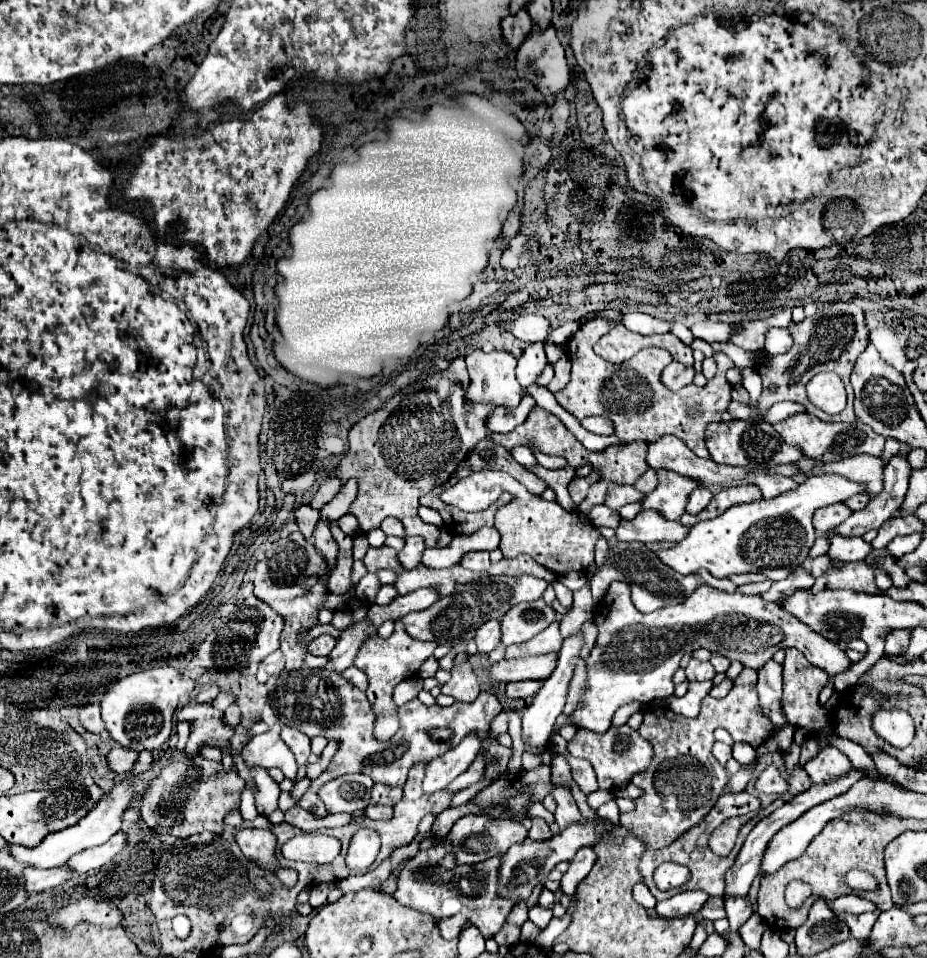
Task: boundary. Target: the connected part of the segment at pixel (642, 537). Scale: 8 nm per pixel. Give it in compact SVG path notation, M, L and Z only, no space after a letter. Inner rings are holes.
M642 509L632 521L622 519L616 537L618 541L642 541L642 543L654 543L654 541L672 541L680 543L688 535L688 527L684 527L680 521L670 521L658 511Z

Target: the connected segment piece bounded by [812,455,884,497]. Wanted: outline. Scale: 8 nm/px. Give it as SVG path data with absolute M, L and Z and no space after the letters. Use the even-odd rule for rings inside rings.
M854 455L844 461L832 461L832 463L820 463L818 467L812 469L812 475L822 475L822 473L838 473L854 483L860 483L866 487L866 493L874 497L876 493L882 491L882 473L884 473L884 463L880 457L870 457L870 455Z

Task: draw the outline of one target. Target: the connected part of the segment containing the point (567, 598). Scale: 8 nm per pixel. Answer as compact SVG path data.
M554 581L554 589L556 589L556 599L562 603L562 607L564 609L572 609L572 591L566 587L566 585L562 585L560 581Z

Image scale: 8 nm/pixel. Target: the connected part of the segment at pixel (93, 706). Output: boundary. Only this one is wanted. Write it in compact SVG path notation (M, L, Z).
M90 703L90 705L84 705L80 707L80 713L78 713L78 719L82 723L82 727L90 733L96 733L100 735L104 731L104 723L100 719L100 707L98 703Z

